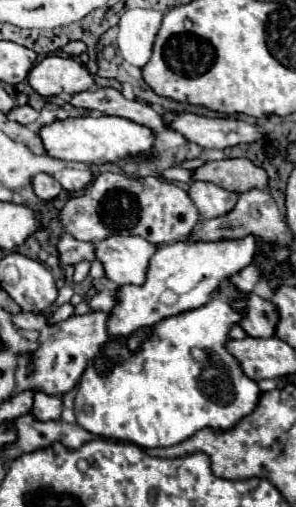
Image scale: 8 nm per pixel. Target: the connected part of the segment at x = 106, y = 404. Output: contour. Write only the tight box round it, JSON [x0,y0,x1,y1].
[74,283,260,447]

